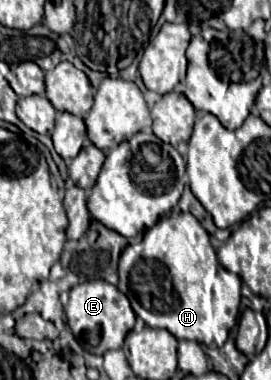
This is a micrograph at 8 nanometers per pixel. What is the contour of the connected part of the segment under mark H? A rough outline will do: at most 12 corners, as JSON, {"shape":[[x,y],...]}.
{"shape":[[192,214],[160,218],[118,264],[150,328],[220,348],[242,281]]}

